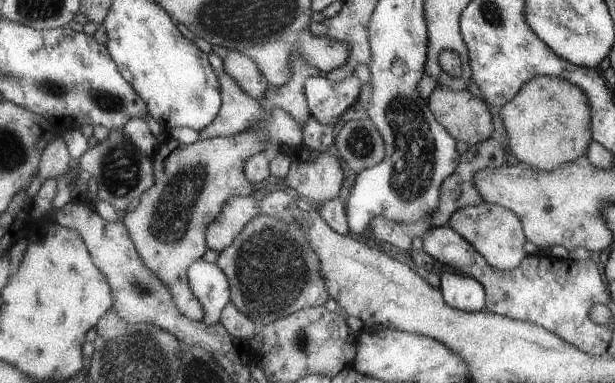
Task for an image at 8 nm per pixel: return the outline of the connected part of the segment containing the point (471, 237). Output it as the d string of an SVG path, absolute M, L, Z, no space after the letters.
M480 203L455 210L448 226L463 236L480 253L485 255L490 266L501 271L512 270L525 260L524 227L514 211L492 203Z

